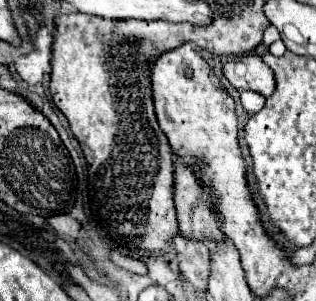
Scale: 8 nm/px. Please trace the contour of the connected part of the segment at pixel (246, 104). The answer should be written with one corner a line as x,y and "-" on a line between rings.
242,91
240,93
240,101
242,101
242,107
248,111
248,113
256,113
264,107
264,97
254,93
254,91

